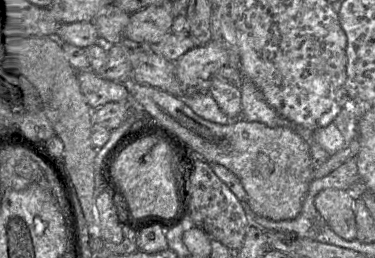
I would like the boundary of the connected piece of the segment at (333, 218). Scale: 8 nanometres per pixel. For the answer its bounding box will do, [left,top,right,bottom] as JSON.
[314,189,357,241]

